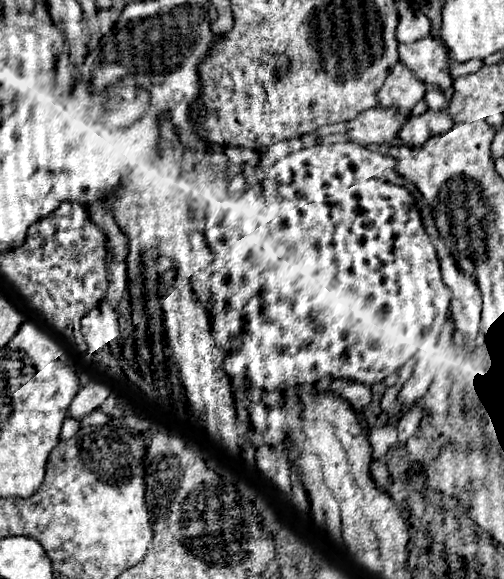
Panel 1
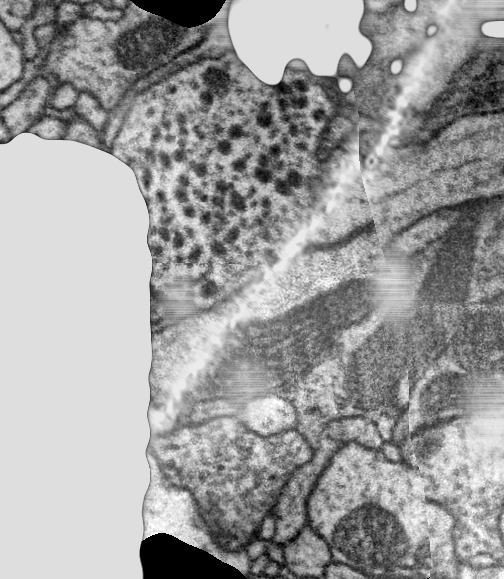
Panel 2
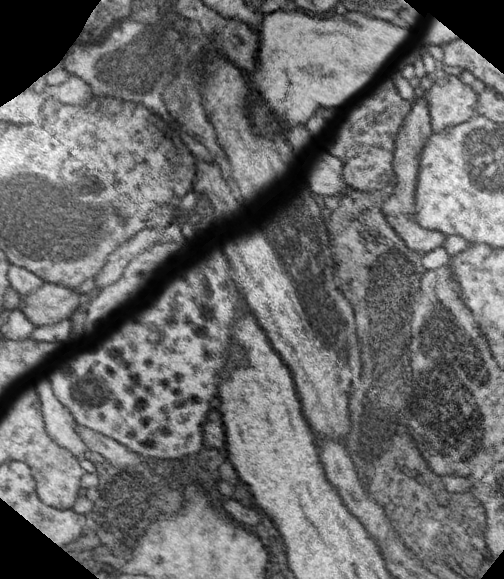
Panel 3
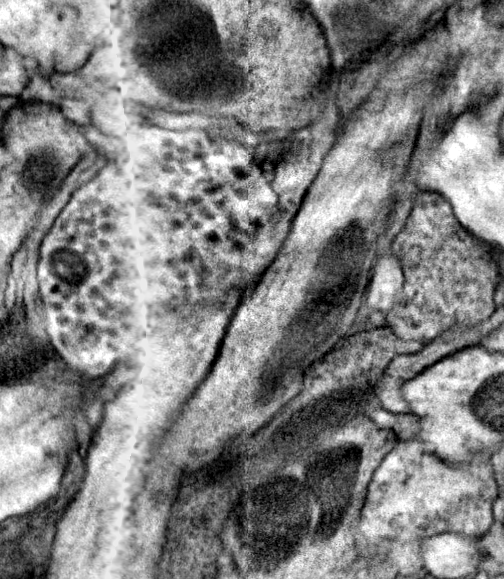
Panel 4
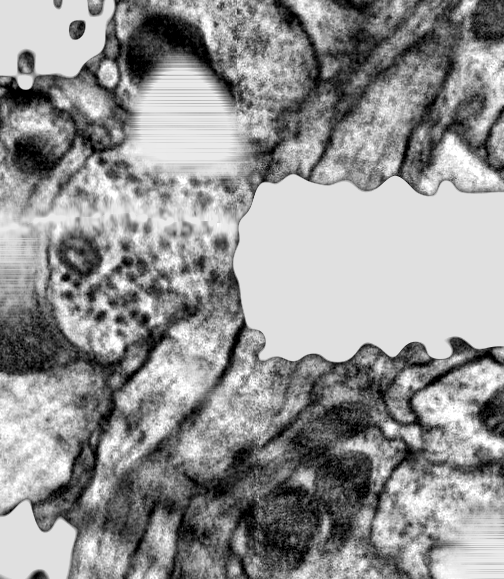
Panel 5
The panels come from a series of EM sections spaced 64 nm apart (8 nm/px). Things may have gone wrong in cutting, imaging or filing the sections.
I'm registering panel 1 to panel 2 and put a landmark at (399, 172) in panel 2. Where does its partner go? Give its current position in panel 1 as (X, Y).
(349, 465)

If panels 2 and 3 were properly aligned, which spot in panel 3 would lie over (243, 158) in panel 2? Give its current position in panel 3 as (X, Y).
(156, 349)

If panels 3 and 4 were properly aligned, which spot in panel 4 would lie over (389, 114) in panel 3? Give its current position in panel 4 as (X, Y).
(472, 301)

